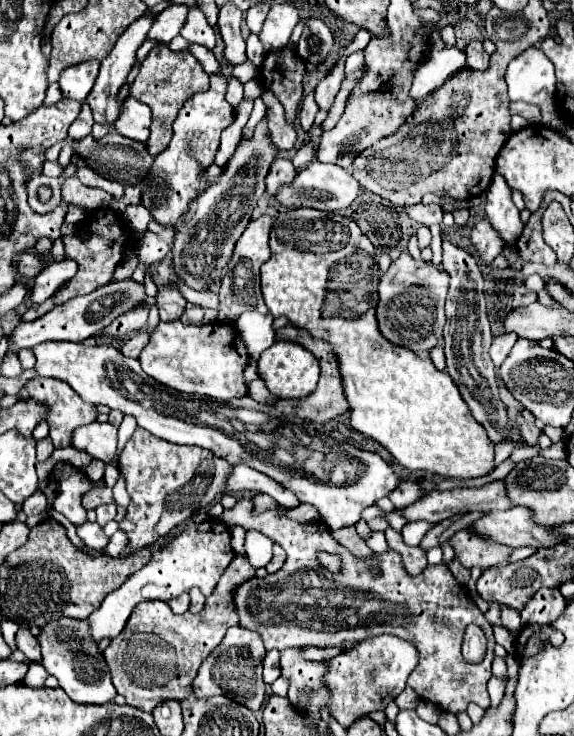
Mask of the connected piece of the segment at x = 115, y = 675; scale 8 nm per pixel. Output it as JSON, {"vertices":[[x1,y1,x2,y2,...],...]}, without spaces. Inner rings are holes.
{"vertices":[[236,555,218,581,218,587,206,599,202,613,194,615,186,611,184,615,176,615,164,601,150,601,134,607,134,615,130,615,126,621,122,635,112,639,104,651,104,659,112,673,112,683,118,695,126,699,126,705,150,713,162,701,182,701,190,695,188,685,196,677,202,659,206,659,206,655,218,647,228,627,238,625,240,621,234,607,236,587,254,575,256,571,250,561]]}

